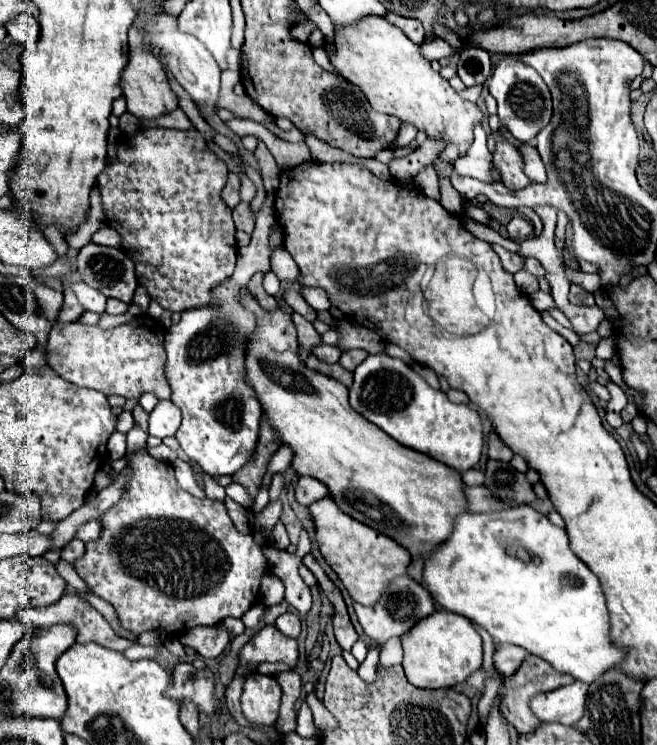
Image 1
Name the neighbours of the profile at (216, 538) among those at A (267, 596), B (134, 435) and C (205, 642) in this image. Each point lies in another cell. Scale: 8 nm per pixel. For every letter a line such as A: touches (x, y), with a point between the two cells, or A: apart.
A: touches (259, 585)
B: touches (135, 451)
C: touches (198, 625)

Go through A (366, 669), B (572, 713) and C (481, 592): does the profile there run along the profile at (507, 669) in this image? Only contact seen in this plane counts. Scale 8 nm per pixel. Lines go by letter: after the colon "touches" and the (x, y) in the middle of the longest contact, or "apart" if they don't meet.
A: apart
B: apart
C: touches (514, 645)

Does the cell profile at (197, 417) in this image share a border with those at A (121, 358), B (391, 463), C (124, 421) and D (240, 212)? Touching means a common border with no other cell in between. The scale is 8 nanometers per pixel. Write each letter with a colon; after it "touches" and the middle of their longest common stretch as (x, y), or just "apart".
A: touches (164, 365)
B: touches (244, 351)
C: apart
D: touches (254, 227)

